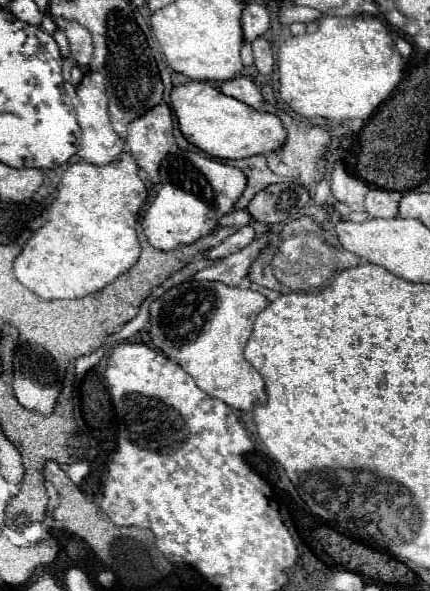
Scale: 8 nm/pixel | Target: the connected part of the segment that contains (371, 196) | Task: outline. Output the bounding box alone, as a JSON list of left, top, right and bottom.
[366,189,398,217]

